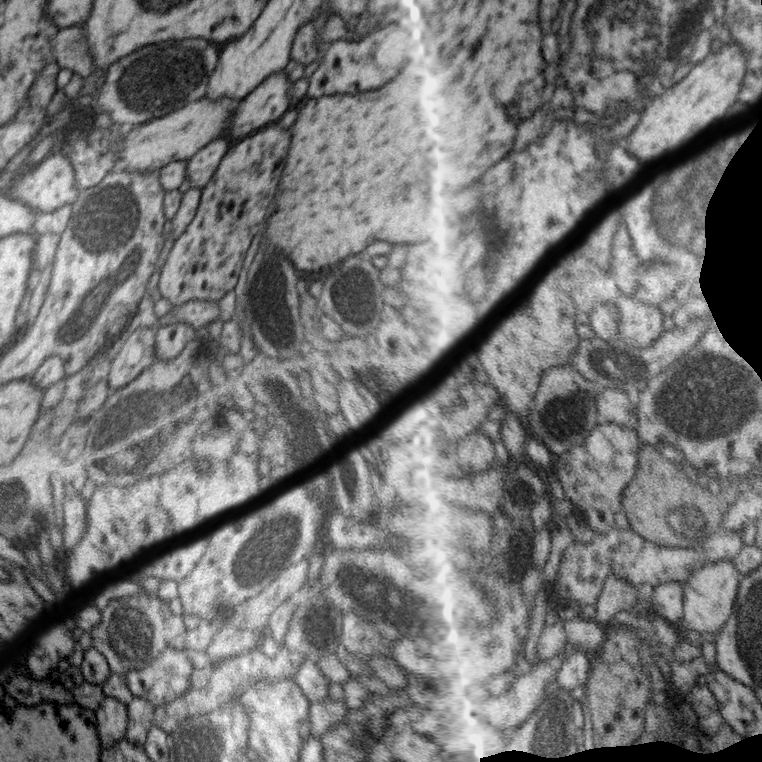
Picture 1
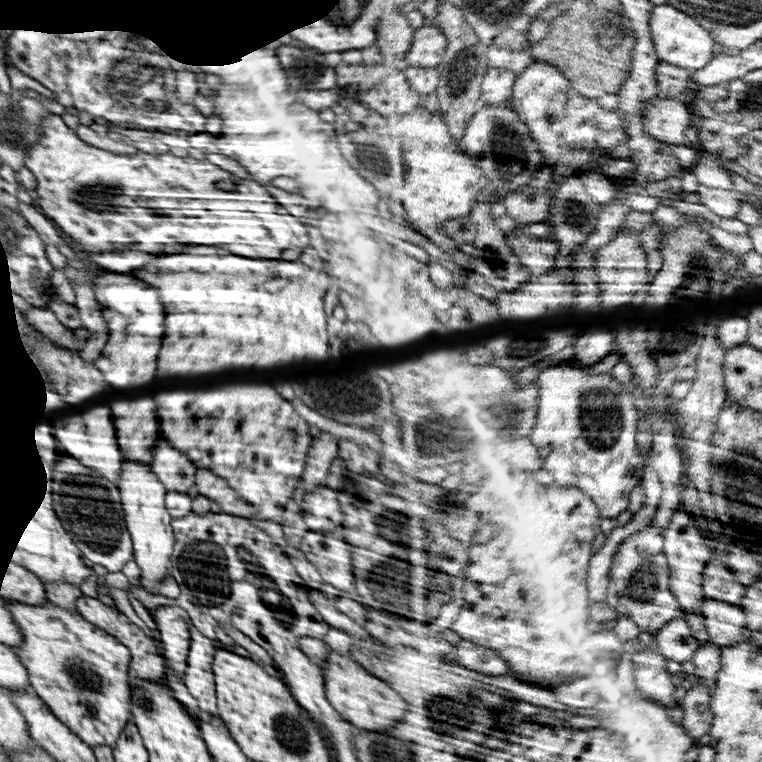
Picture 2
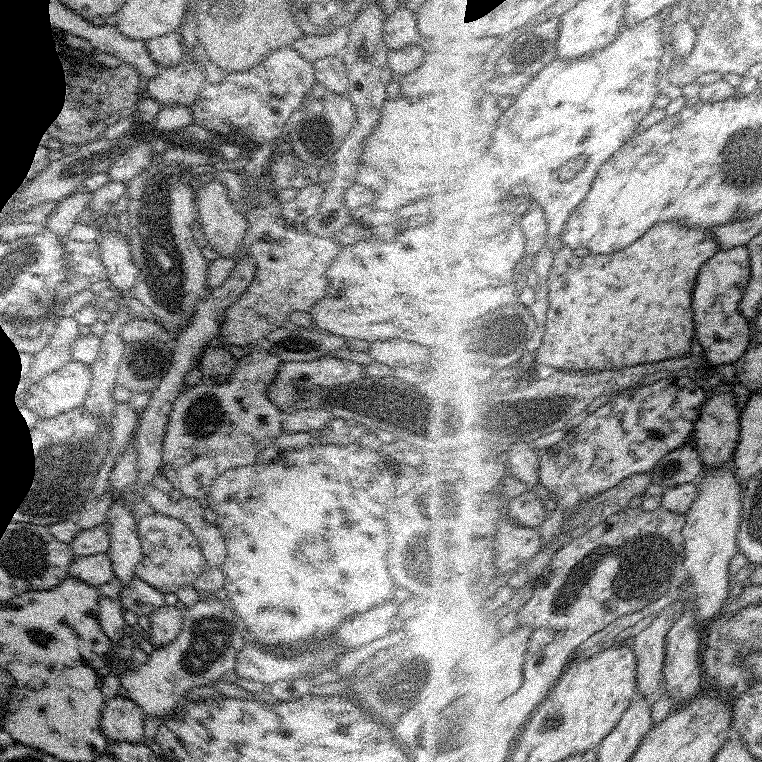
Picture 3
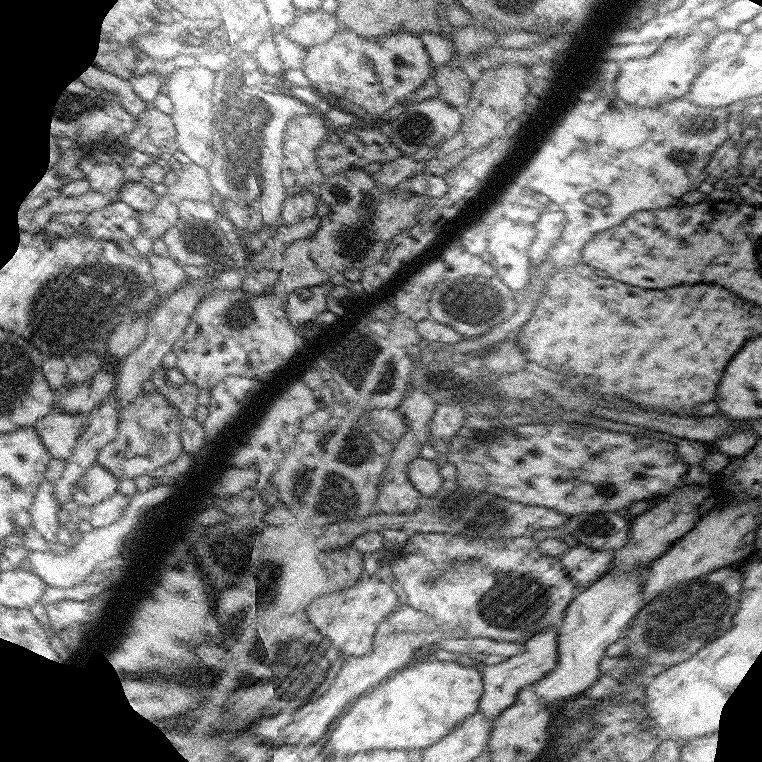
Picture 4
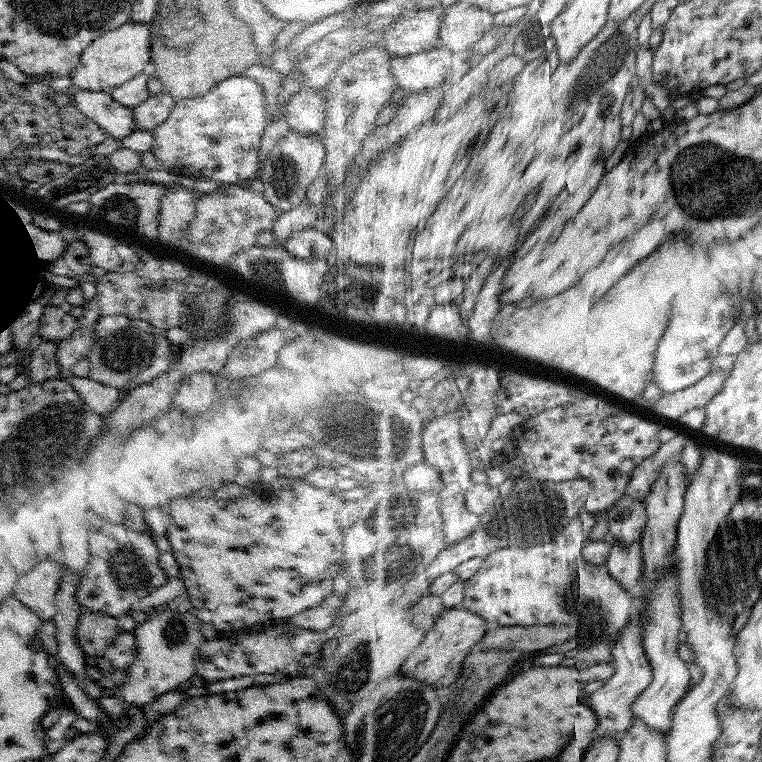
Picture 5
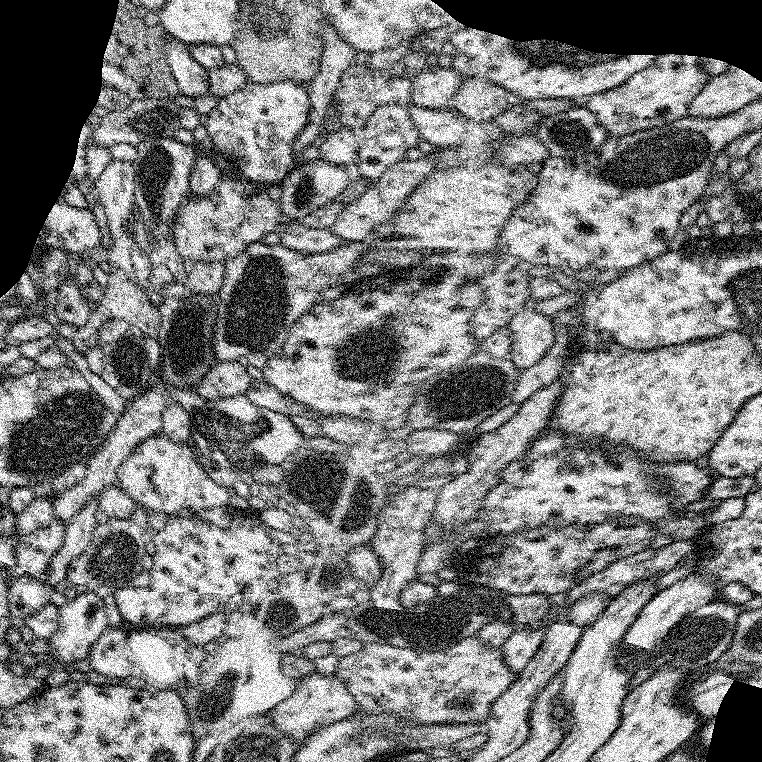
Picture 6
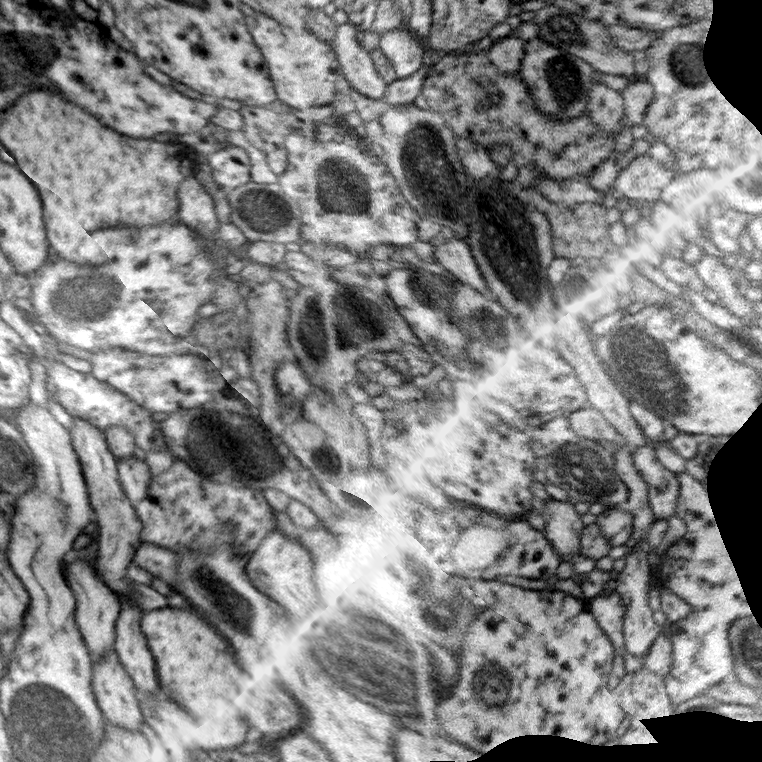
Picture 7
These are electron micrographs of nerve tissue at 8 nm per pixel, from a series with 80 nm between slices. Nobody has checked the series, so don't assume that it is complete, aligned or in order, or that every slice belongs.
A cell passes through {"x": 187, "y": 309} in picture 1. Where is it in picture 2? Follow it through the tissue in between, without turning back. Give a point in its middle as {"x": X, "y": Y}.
{"x": 323, "y": 451}

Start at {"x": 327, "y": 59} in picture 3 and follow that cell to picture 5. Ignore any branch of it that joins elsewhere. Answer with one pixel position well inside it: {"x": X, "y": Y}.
{"x": 301, "y": 111}

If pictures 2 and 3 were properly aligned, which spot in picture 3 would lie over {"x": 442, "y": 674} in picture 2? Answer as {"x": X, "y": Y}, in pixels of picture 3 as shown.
{"x": 413, "y": 643}

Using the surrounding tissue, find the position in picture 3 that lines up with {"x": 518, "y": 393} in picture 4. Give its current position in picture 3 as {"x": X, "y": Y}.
{"x": 568, "y": 396}

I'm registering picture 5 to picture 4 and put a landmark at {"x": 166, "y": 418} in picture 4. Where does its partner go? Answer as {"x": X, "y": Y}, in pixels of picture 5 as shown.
{"x": 129, "y": 548}

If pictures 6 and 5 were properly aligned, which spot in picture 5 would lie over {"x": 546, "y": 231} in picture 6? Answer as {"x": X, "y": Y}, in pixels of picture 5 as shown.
{"x": 475, "y": 204}

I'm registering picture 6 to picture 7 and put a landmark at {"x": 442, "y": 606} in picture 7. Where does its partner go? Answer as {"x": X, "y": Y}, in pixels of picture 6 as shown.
{"x": 210, "y": 699}

